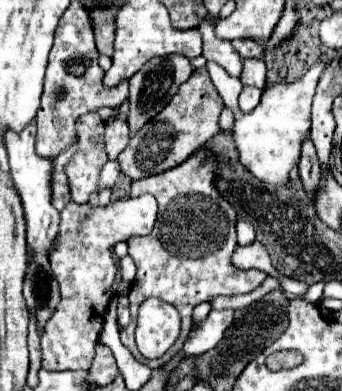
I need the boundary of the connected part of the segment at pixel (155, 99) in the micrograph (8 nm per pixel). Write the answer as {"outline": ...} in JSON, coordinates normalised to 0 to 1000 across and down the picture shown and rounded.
{"outline":[[[491,138],[474,148],[444,148],[433,153],[386,199],[380,199],[380,286],[374,286],[374,317],[380,338],[398,343],[444,297],[456,297],[491,261],[497,251],[520,235],[520,220],[556,199],[567,184],[556,153],[532,138]]]}

